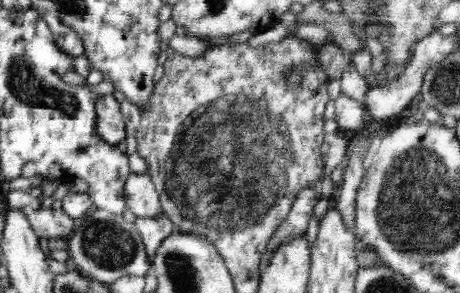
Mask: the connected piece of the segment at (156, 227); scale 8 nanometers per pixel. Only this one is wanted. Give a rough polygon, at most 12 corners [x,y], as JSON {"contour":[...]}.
{"contour":[[165,213],[157,219],[137,217],[149,264],[174,232]]}

